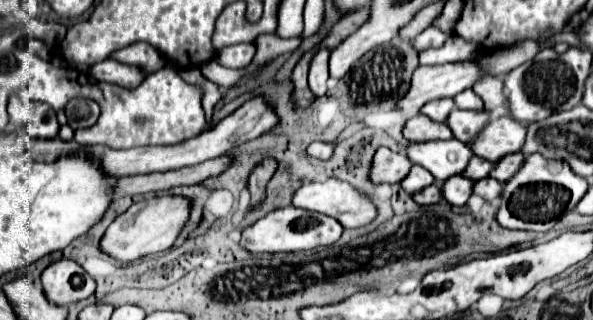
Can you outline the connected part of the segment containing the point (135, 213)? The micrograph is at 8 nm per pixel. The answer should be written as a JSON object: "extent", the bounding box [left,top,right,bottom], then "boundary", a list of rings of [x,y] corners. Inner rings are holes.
{"extent":[100,195,190,263],"boundary":[[[160,195],[142,199],[110,223],[104,237],[100,239],[100,251],[122,263],[132,263],[146,255],[164,253],[174,245],[180,231],[184,229],[190,217],[190,207],[190,199],[180,195]]]}

